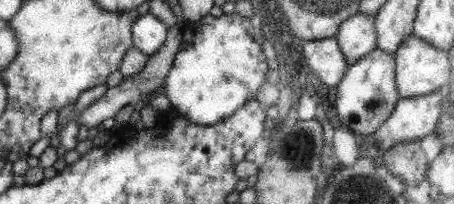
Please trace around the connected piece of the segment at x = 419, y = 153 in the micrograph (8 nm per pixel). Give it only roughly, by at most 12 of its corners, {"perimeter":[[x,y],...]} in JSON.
{"perimeter":[[420,139],[394,143],[384,153],[386,169],[414,187],[424,179]]}

